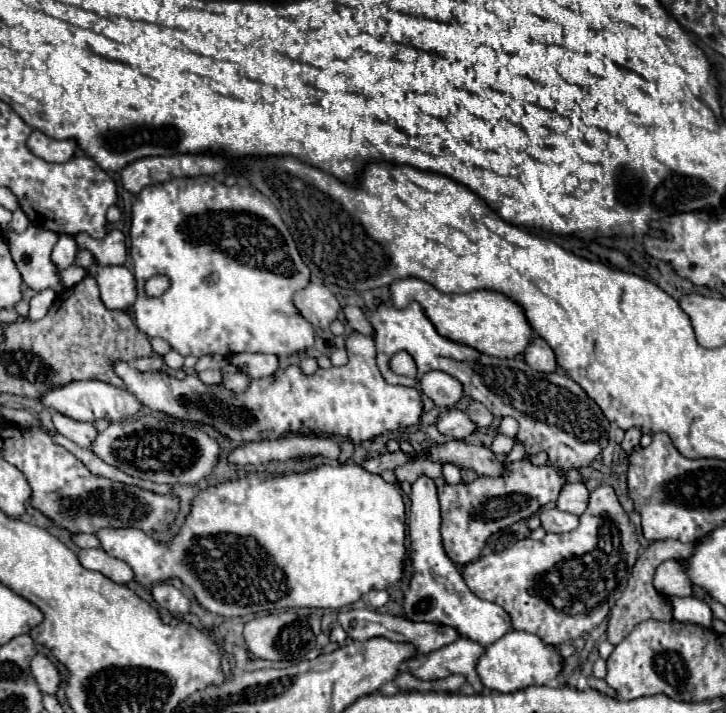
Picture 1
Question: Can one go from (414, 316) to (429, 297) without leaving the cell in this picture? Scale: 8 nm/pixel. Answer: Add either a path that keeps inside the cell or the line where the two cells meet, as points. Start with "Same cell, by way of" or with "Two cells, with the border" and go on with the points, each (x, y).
Two cells, with the border (389, 304), (398, 309), (405, 309), (413, 302), (417, 302), (417, 304), (421, 305), (431, 324), (435, 326), (435, 330), (443, 338), (462, 344)

